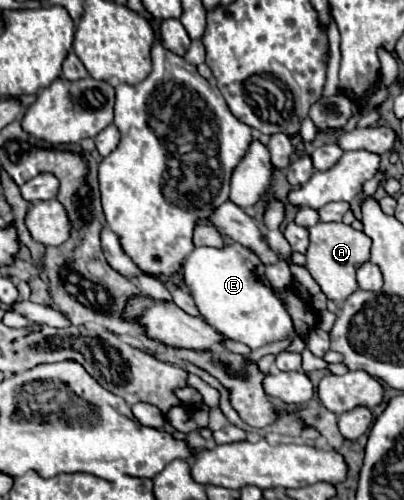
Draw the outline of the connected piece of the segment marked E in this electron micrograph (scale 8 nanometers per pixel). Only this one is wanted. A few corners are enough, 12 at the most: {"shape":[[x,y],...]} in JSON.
{"shape":[[240,243],[194,249],[184,283],[202,317],[250,349],[292,317]]}

